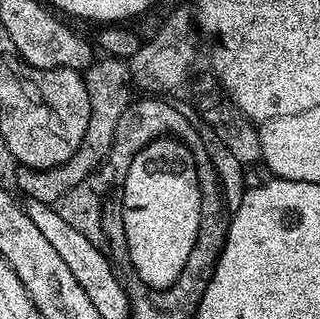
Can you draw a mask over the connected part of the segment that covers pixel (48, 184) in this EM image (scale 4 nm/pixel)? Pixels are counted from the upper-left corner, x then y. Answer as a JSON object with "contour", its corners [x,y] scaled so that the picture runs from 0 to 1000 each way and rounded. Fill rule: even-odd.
{"contour":[[[322,176],[297,188],[278,216],[266,219],[263,251],[269,282],[281,288],[281,370],[275,373],[275,411],[263,411],[263,436],[250,461],[197,517],[175,517],[166,530],[88,530],[59,527],[56,580],[84,608],[97,630],[122,630],[141,643],[169,643],[194,614],[209,611],[228,574],[275,561],[281,542],[297,539],[341,486],[353,461],[353,423],[363,414],[363,386],[375,361],[400,335],[413,313],[413,245],[406,207],[391,188],[366,179]]]}

